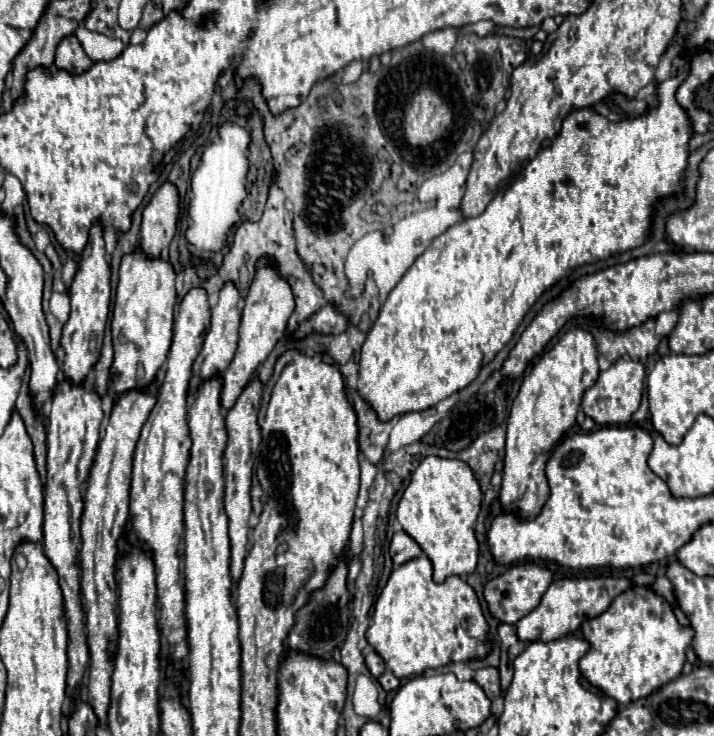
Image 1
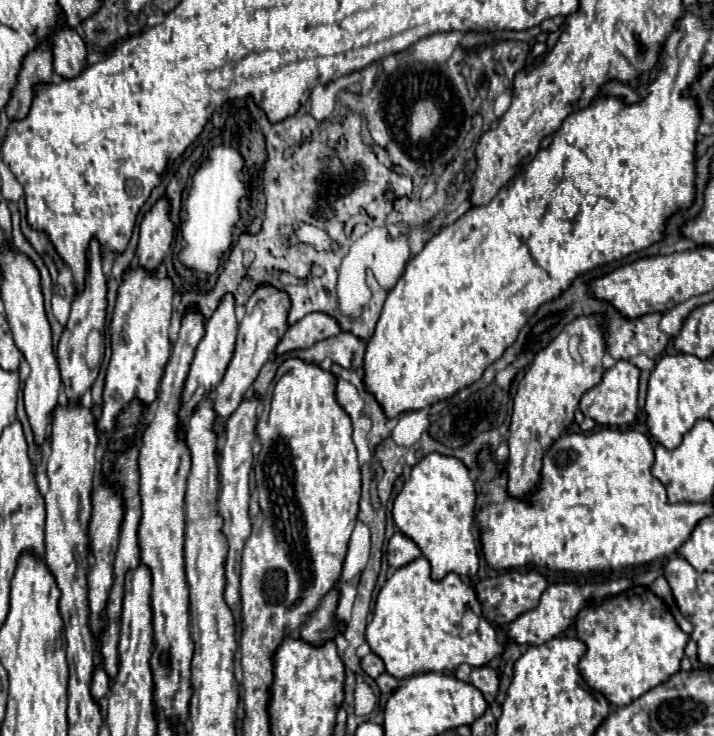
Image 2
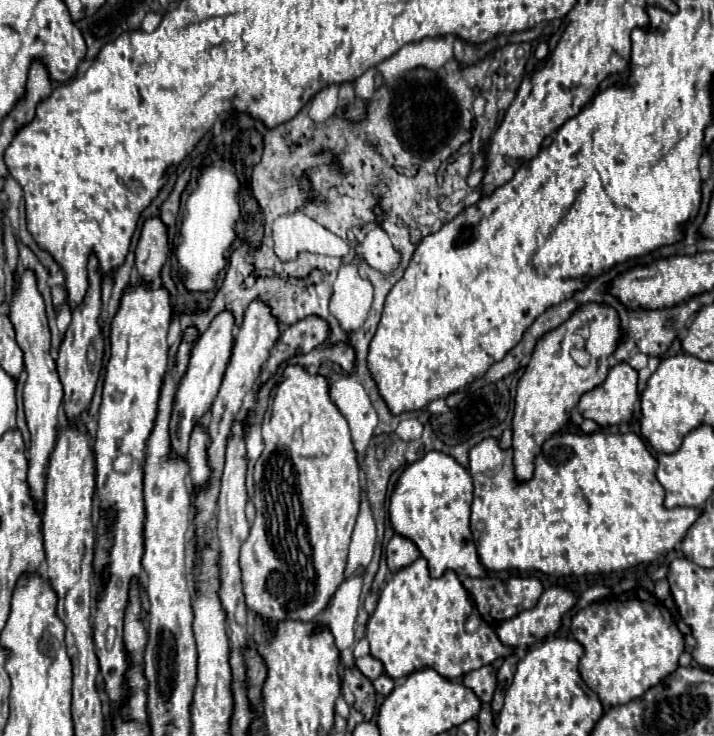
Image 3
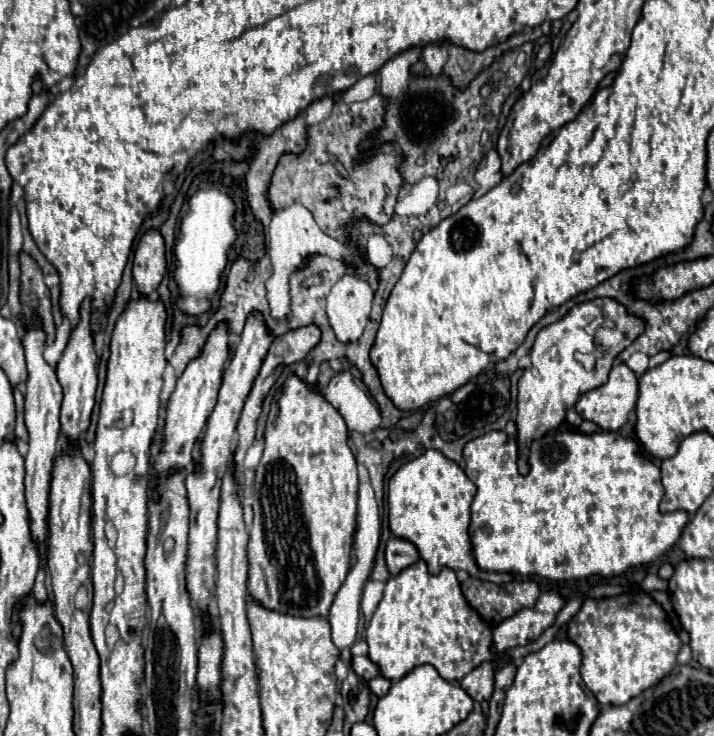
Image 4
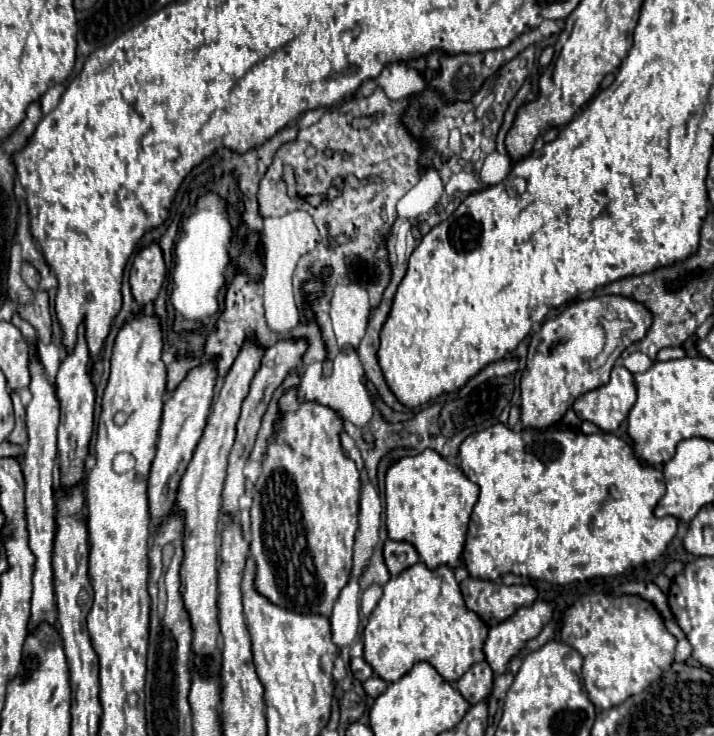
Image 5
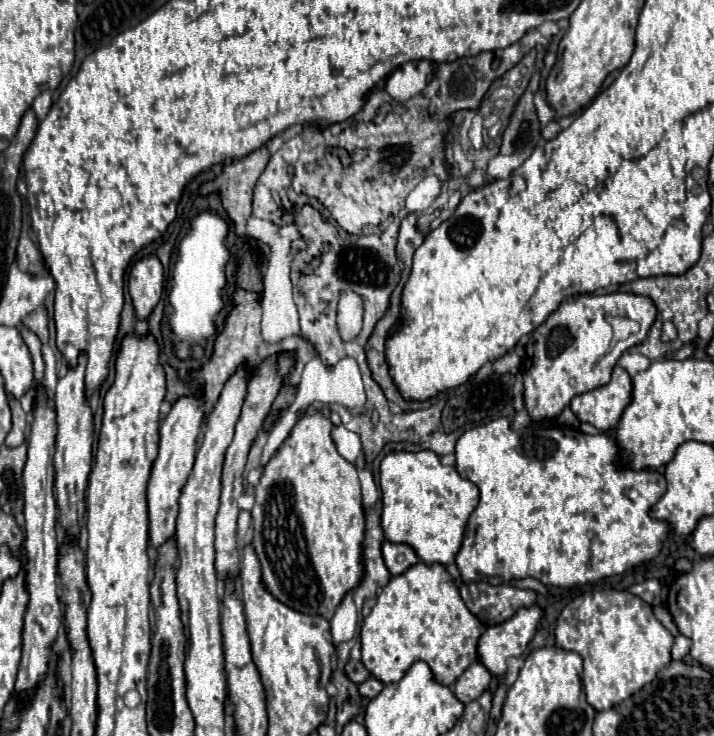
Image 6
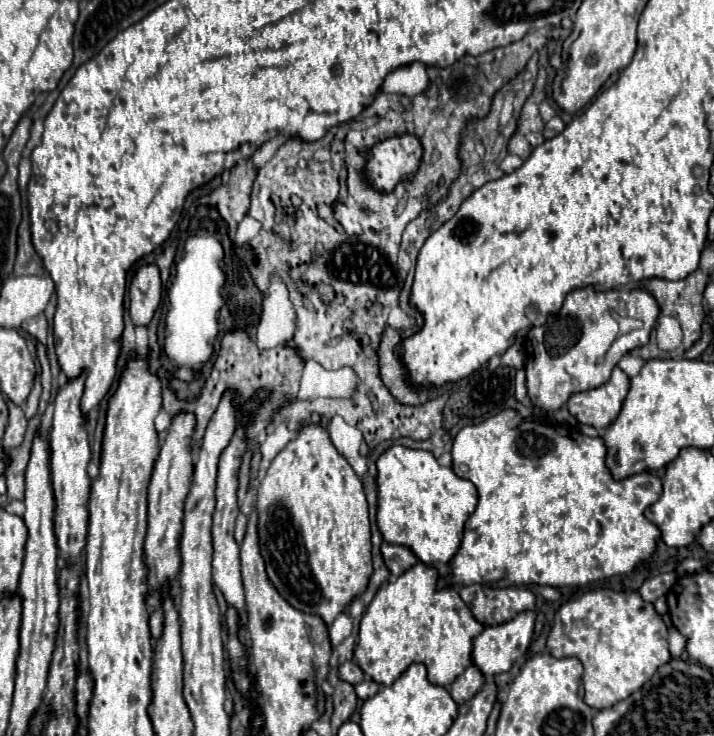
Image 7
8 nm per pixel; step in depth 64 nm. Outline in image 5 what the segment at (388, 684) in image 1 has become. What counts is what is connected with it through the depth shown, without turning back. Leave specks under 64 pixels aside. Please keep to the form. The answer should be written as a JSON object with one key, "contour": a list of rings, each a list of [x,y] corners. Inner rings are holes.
{"contour":[[[372,676],[370,680],[364,682],[364,690],[366,690],[368,696],[376,698],[376,696],[380,696],[386,690],[386,682],[382,678],[378,678],[378,676]]]}

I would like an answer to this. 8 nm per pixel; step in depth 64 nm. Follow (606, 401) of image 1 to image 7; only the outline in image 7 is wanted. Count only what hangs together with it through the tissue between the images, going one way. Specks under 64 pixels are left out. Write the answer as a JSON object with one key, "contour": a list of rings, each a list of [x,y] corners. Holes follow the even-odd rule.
{"contour":[[[614,368],[606,384],[586,392],[572,394],[566,406],[580,424],[604,430],[618,416],[626,394],[628,394],[628,376],[620,368]]]}

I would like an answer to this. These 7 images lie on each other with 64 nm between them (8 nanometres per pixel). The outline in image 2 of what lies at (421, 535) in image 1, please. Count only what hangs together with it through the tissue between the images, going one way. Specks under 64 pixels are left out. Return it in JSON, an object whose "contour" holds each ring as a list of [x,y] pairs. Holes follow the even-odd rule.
{"contour":[[[428,454],[422,458],[410,470],[404,488],[394,498],[394,524],[422,550],[422,556],[432,566],[434,580],[442,580],[448,572],[456,572],[462,578],[478,574],[480,560],[476,540],[472,536],[474,502],[476,492],[468,468],[458,458],[442,454]]]}

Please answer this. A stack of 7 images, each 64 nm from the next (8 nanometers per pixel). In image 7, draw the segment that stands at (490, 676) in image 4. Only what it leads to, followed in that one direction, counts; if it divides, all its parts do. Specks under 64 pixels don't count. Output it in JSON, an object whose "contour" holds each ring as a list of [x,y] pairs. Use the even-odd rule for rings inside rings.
{"contour":[[[468,666],[468,668],[464,670],[464,674],[460,674],[460,676],[452,682],[452,686],[450,686],[450,696],[452,696],[452,700],[454,700],[458,706],[462,706],[466,700],[470,700],[470,698],[482,688],[482,684],[484,684],[484,678],[482,678],[482,674],[478,672],[478,668],[476,668],[476,666]]]}

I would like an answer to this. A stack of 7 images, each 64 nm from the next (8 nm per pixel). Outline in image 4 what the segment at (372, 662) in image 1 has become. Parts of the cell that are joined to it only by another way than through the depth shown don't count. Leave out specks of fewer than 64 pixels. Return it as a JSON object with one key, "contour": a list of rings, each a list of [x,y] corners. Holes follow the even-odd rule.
{"contour":[[[356,656],[356,658],[352,658],[352,668],[364,680],[370,680],[370,678],[374,678],[378,674],[376,664],[372,664],[368,656]]]}

